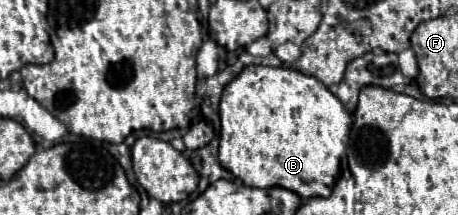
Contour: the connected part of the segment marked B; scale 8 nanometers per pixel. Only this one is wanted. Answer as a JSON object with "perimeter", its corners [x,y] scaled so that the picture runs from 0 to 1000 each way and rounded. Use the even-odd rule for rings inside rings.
{"perimeter":[[[539,307],[526,344],[504,372],[483,447],[478,484],[483,549],[483,679],[478,753],[509,819],[526,828],[535,865],[596,874],[614,865],[640,884],[657,921],[718,912],[745,791],[745,726],[762,660],[762,605],[771,540],[753,512],[736,447],[692,372],[688,353],[657,344],[644,316],[596,316],[596,307]]]}

